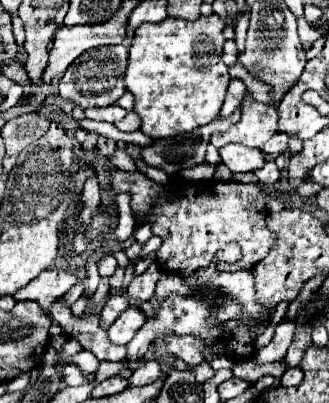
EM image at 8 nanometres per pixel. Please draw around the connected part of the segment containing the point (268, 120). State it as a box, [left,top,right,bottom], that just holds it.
[212,93,278,147]

